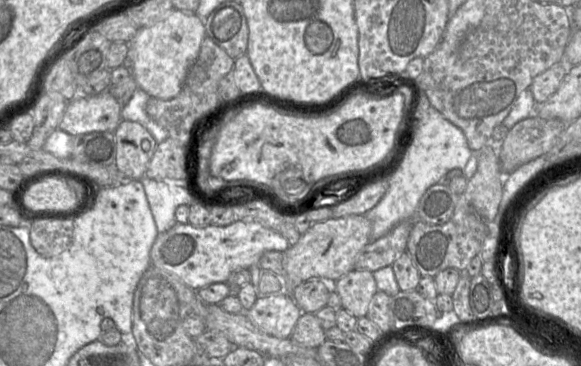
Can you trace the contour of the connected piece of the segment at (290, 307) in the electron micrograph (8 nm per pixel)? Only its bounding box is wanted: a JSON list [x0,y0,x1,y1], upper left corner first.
[247,294,303,338]

